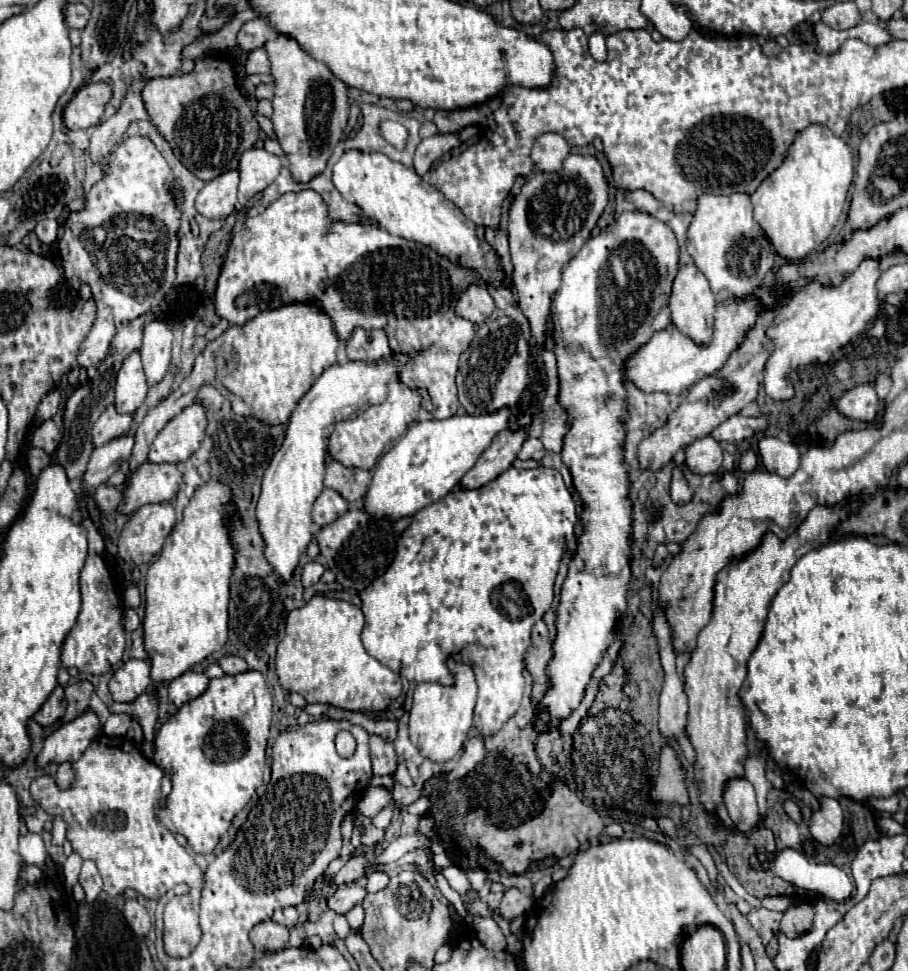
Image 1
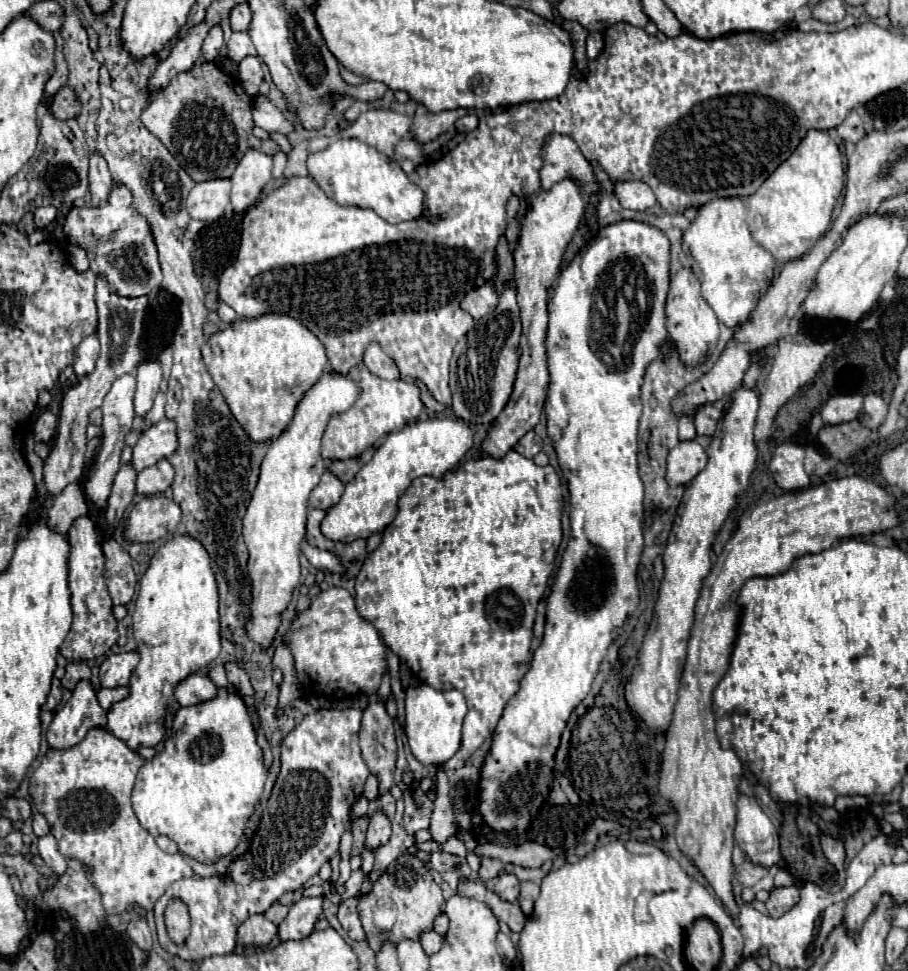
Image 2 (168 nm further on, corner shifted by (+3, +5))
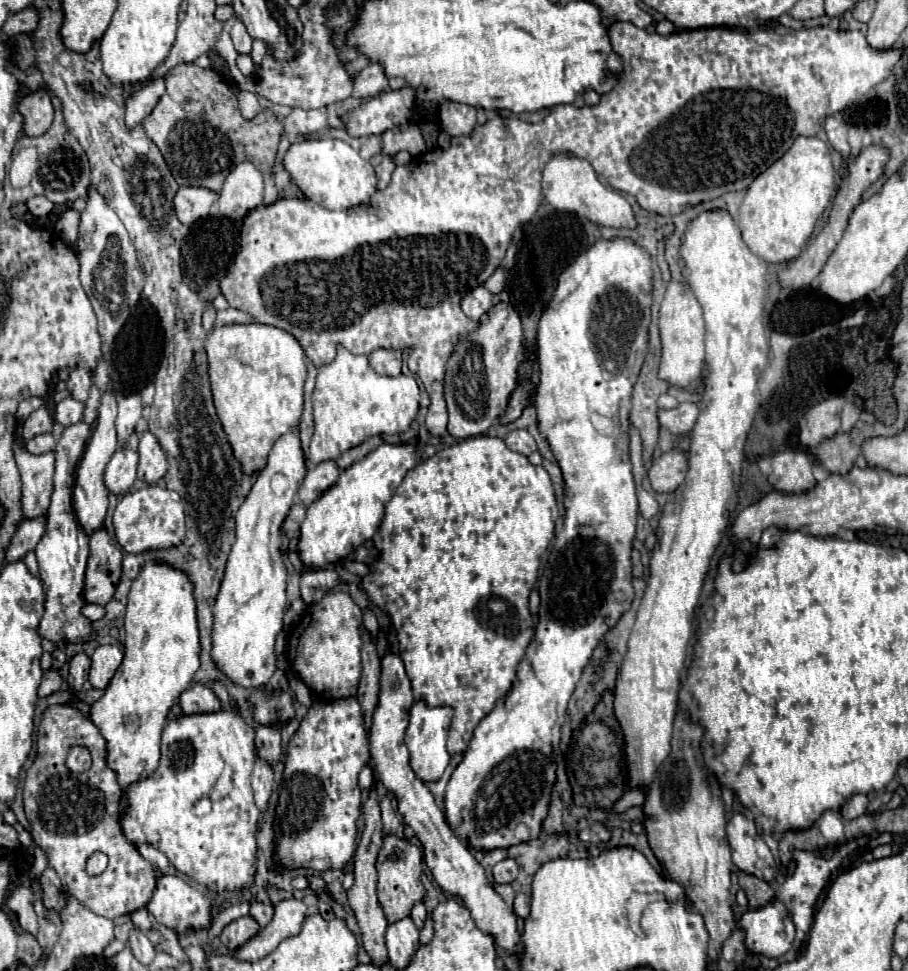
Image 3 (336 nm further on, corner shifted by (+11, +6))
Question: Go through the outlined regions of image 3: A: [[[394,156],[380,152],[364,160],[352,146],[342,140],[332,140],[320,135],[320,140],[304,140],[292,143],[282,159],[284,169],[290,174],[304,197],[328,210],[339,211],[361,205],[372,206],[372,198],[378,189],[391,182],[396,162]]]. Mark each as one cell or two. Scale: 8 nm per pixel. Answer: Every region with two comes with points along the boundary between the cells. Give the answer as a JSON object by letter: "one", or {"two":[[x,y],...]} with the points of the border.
{"A":{"two":[[370,162],[378,176],[377,185],[379,188]]}}

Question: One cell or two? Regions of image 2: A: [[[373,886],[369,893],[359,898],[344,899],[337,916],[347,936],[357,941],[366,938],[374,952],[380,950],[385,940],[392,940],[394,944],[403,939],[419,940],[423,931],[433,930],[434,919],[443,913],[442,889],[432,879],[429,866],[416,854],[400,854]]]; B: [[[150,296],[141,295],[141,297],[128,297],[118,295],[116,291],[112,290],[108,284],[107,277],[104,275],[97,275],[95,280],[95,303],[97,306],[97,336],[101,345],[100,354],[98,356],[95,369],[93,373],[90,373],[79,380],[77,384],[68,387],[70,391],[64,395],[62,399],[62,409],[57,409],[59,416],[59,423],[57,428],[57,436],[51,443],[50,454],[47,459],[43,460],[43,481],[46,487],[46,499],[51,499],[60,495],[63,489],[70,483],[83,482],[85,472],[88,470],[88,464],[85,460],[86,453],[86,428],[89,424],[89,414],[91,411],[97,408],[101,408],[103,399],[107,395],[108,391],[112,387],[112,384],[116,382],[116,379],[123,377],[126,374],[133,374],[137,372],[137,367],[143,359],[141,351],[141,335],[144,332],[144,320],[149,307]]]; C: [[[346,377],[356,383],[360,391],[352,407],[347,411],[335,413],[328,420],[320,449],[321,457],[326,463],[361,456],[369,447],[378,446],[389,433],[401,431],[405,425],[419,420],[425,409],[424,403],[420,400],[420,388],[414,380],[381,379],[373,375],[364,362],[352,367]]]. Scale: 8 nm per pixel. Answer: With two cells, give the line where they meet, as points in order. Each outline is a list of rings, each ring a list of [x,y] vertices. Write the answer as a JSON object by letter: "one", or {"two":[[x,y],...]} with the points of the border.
{"A":{"two":[[359,898],[356,903],[356,910],[365,937]]},"B":"one","C":"one"}

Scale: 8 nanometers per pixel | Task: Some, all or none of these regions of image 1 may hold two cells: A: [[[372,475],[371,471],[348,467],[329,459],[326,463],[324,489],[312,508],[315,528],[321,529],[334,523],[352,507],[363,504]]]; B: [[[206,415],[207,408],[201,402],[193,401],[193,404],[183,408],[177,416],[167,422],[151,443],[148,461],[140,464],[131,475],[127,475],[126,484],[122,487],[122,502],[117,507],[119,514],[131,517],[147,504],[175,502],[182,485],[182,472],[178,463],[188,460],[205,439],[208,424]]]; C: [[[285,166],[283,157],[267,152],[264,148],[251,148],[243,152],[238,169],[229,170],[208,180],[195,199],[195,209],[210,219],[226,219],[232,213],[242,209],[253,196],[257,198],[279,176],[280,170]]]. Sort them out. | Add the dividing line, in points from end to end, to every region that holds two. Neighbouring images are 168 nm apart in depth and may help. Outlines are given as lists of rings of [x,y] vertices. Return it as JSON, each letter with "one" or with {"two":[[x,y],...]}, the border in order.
{"A":{"two":[[324,488],[334,489],[351,507]]},"B":{"two":[[147,461],[162,462],[177,464]]},"C":{"two":[[238,169],[237,188],[238,207]]}}

